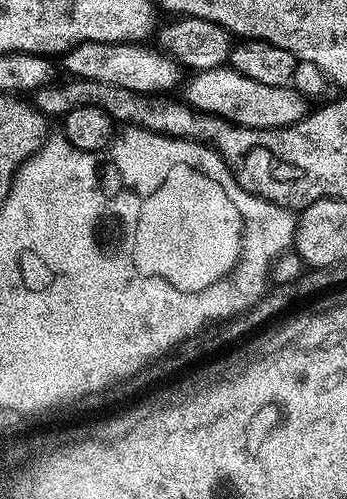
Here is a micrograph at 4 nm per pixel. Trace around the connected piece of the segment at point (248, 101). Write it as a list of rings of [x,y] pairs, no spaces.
[[[222,67],[194,72],[193,78],[184,86],[184,100],[194,109],[222,117],[232,125],[242,125],[252,129],[282,129],[302,121],[307,112],[307,98],[296,89],[283,87],[267,87],[267,83],[255,83],[255,79],[247,79],[247,75],[239,75],[232,67]]]

